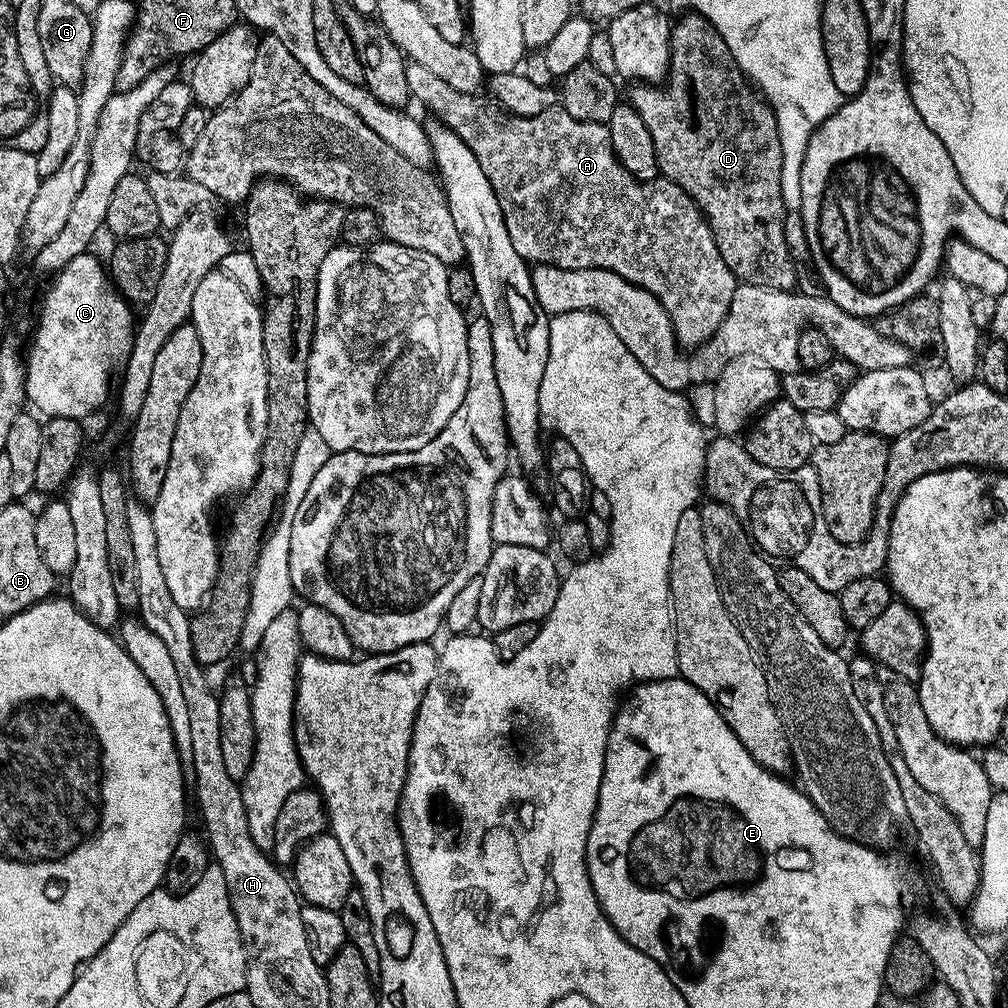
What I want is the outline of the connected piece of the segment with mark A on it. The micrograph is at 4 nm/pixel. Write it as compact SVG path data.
M408 62L405 70L410 96L416 100L417 98L420 99L432 111L431 115L435 119L448 128L452 128L454 134L458 134L458 138L462 138L462 142L466 142L466 146L470 146L470 150L474 150L474 158L478 158L486 178L490 178L490 186L494 186L494 194L498 198L498 206L502 206L502 214L506 222L506 230L510 234L510 242L514 242L514 250L518 250L518 254L523 260L531 262L533 265L549 264L550 266L565 268L566 270L586 270L587 268L610 270L614 274L626 278L631 284L637 284L640 288L644 288L650 294L654 294L660 299L672 323L672 329L676 335L676 343L680 345L681 349L696 350L708 343L708 339L720 329L720 323L723 322L730 310L738 281L730 270L730 266L726 266L726 262L722 262L722 254L718 254L718 242L714 242L714 234L710 230L708 221L704 219L703 212L678 185L663 178L636 180L632 177L621 166L614 154L610 130L607 124L582 122L581 120L570 118L570 114L566 114L563 106L542 110L542 114L537 116L513 116L511 112L500 107L499 104L491 99L485 98L483 100L483 95L454 90L454 86L446 86L446 82L442 82L442 78L438 78L438 74L433 74L431 70L426 70L426 66L418 66Z

